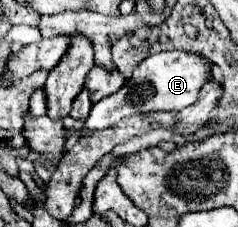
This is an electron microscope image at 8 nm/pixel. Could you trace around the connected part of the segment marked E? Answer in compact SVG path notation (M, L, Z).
M170 50L158 52L144 58L136 68L132 78L120 88L120 92L100 100L88 120L84 122L86 130L106 130L122 118L132 114L150 114L150 112L178 112L196 102L200 88L212 76L212 64L208 58L188 50Z

